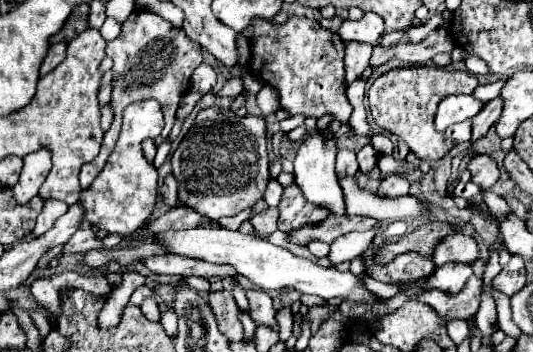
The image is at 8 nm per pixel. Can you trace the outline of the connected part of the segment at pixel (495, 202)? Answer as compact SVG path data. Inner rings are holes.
M486 191L486 195L484 195L484 203L488 205L488 209L492 211L492 215L494 215L500 223L506 221L508 215L512 213L512 209L508 207L508 203L506 203L502 197L498 197L496 193L492 193L492 191Z

